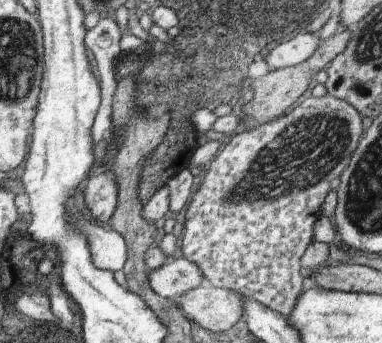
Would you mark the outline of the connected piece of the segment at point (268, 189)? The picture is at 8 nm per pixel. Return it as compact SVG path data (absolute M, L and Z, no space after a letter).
M330 94L324 97L306 98L299 106L296 106L290 113L284 113L276 117L272 122L260 125L250 131L244 131L240 134L233 134L230 140L227 140L226 146L221 150L205 167L205 178L202 178L200 188L194 192L194 197L190 200L186 208L185 223L182 231L182 252L183 256L201 267L205 280L215 287L224 287L233 289L241 293L244 297L256 299L259 303L287 317L295 305L295 300L299 294L308 286L308 271L300 265L300 258L308 245L314 240L312 236L312 227L315 221L321 216L320 206L324 198L330 192L330 182L338 178L344 172L351 156L354 154L360 139L362 138L362 119L356 108L349 102L337 99Z

